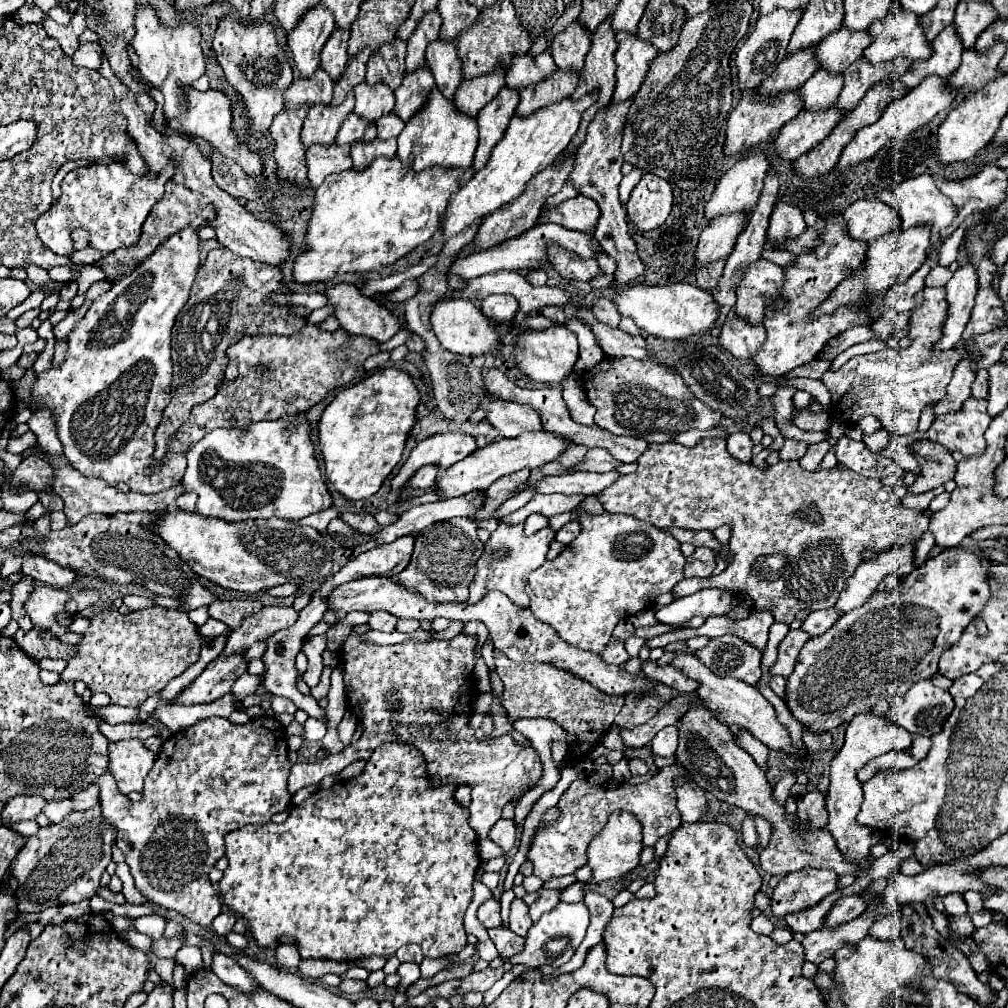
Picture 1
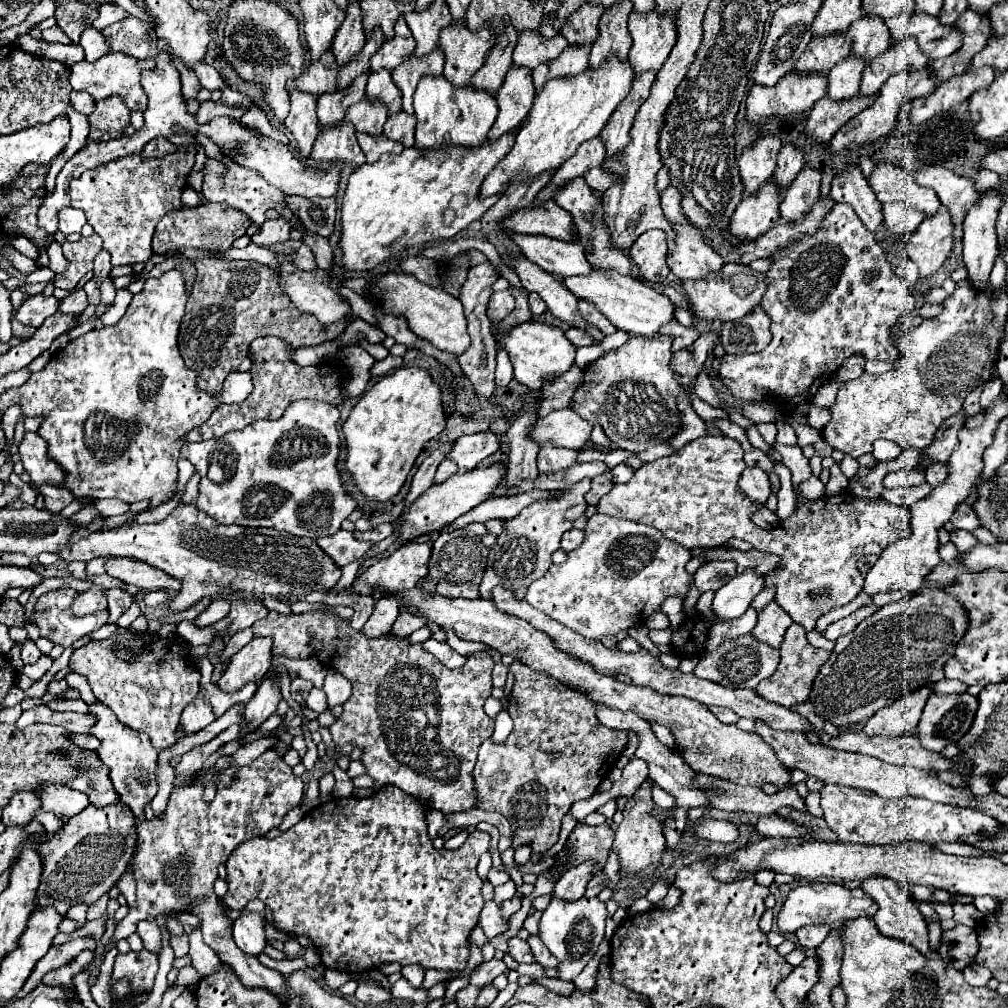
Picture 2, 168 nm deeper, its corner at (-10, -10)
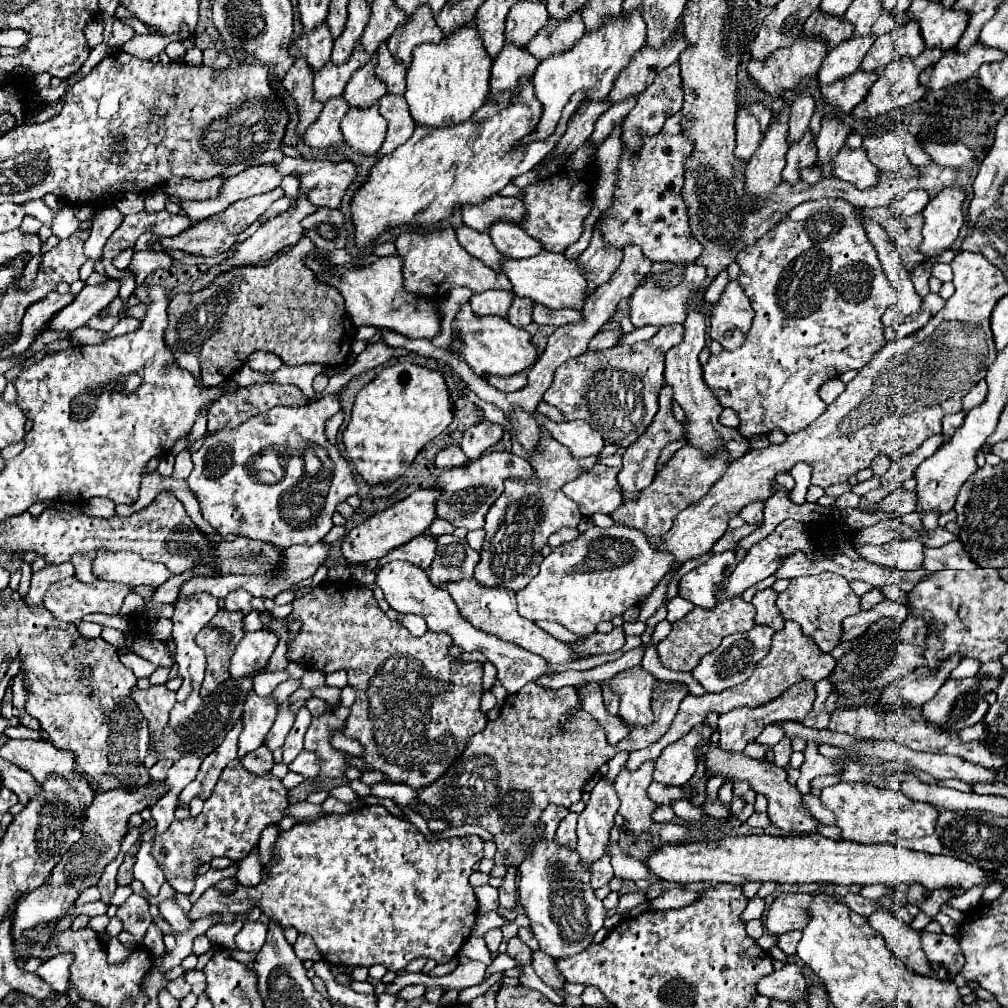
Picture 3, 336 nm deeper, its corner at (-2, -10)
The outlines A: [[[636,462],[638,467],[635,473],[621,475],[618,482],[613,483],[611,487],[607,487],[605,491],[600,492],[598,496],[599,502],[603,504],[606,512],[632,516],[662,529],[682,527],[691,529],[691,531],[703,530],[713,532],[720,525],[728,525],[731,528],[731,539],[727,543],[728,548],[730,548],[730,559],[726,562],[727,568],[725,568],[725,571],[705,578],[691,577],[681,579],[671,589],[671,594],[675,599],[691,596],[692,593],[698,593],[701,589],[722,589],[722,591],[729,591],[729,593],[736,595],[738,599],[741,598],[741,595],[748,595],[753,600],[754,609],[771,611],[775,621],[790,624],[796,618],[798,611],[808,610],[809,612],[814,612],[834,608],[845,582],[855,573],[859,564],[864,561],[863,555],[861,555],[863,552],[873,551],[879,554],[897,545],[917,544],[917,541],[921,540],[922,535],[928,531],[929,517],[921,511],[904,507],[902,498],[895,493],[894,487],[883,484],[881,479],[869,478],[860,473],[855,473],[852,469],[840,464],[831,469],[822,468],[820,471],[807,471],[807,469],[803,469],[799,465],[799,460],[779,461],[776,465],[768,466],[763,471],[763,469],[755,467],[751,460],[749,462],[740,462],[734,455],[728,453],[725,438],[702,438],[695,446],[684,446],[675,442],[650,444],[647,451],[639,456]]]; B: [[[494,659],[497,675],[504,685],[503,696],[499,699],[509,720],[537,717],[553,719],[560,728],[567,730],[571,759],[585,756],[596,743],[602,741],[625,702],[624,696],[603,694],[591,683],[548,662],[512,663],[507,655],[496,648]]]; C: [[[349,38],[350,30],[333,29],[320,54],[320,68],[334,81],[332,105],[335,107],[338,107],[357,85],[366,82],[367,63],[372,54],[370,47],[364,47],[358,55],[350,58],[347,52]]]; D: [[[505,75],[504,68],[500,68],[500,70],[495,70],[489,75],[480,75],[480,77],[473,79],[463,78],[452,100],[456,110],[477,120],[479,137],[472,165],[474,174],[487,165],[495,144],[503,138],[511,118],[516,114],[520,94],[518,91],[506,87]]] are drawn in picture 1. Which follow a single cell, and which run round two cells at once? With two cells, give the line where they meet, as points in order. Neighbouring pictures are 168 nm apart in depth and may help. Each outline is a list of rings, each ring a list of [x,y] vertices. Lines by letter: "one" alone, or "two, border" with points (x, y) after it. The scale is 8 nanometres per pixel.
A: one
B: one
C: two, border (349, 57), (344, 71), (334, 82)
D: two, border (505, 87), (490, 100), (476, 117)

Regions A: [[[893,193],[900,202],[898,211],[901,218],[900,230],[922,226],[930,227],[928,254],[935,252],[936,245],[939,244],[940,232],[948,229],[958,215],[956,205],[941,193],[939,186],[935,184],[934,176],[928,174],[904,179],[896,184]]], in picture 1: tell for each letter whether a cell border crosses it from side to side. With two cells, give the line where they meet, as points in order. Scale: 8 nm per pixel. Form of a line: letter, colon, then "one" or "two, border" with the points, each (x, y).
A: one

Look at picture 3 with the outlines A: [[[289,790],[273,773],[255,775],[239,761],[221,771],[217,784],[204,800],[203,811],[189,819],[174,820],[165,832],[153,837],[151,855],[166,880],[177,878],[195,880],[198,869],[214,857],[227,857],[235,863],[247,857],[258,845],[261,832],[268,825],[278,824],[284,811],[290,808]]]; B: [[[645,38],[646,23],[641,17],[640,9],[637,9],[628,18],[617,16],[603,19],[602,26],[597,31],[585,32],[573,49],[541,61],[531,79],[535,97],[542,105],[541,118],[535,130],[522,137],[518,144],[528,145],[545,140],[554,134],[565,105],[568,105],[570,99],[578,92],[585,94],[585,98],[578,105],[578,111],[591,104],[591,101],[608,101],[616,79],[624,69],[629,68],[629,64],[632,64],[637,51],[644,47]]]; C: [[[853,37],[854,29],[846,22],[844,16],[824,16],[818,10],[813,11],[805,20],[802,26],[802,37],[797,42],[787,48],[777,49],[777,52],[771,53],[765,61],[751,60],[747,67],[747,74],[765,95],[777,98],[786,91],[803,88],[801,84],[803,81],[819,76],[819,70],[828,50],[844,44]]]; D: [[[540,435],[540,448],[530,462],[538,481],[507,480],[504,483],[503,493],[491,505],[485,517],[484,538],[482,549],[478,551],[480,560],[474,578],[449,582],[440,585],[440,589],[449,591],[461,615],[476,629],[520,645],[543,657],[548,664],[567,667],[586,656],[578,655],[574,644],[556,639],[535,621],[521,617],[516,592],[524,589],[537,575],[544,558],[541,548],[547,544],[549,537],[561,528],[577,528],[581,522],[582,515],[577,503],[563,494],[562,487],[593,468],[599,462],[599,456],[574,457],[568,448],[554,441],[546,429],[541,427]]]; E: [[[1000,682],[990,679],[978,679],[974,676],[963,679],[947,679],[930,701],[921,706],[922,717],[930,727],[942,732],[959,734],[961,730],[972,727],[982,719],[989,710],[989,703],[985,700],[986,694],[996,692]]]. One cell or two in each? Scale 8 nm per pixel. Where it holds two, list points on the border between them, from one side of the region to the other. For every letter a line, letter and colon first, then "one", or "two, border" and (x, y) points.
A: one
B: one
C: two, border (802, 36), (817, 38), (828, 49)
D: two, border (474, 578), (479, 584), (484, 586), (505, 586), (515, 592)
E: one

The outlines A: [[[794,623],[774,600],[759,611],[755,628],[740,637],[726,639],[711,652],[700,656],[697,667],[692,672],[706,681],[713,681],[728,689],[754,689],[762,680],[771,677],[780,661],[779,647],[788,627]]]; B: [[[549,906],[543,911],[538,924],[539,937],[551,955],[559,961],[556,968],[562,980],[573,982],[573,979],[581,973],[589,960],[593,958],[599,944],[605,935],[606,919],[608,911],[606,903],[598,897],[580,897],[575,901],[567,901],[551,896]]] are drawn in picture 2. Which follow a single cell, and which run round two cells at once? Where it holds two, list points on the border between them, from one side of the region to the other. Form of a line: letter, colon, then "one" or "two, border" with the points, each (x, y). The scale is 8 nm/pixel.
A: two, border (751, 631), (759, 640), (778, 649)
B: one

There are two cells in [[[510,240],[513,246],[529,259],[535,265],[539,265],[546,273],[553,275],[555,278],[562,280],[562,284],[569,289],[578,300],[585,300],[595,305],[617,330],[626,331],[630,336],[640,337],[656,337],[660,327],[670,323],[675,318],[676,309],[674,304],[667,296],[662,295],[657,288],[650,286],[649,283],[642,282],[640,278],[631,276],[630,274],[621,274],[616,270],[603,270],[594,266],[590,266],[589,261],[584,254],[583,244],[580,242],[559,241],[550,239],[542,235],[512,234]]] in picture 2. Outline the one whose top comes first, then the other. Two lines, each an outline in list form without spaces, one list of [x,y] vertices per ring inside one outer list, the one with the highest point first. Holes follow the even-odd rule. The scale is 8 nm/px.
[[[512,234],[510,240],[526,259],[560,280],[591,271],[580,242],[559,241],[542,235],[527,234]]]
[[[594,266],[590,268],[590,273],[563,278],[562,284],[578,300],[595,305],[617,330],[626,331],[630,336],[656,337],[660,327],[675,318],[674,304],[649,283],[616,270],[603,270]]]

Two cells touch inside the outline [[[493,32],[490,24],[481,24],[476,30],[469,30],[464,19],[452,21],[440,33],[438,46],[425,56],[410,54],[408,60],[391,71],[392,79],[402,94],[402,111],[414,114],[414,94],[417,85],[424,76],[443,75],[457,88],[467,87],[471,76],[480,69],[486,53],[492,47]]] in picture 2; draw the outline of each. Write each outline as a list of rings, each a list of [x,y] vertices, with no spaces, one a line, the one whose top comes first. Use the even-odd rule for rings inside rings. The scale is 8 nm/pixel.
[[[464,19],[452,21],[440,33],[438,47],[445,55],[443,76],[457,88],[467,87],[492,47],[490,24],[469,30]]]
[[[440,47],[425,56],[410,54],[408,60],[391,71],[392,79],[402,94],[402,111],[414,114],[414,94],[417,85],[424,76],[443,75],[445,55]]]

